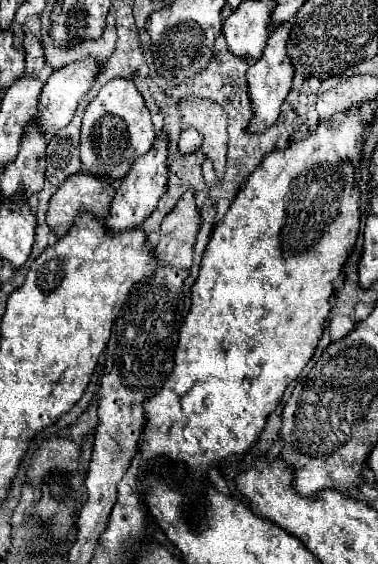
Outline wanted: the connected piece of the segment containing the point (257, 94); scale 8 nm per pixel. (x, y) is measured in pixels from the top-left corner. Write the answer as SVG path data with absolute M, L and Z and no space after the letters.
M286 22L286 24L280 24L272 36L268 38L266 42L266 48L264 48L264 54L260 60L256 60L256 64L250 66L248 70L248 88L250 88L250 100L254 104L254 120L250 122L248 130L250 132L260 132L260 130L266 130L270 124L276 122L278 114L280 114L280 106L284 104L290 88L292 88L292 78L294 78L294 66L288 58L288 52L286 52L286 44L288 44L288 38L290 38L290 30L292 30L292 24Z

